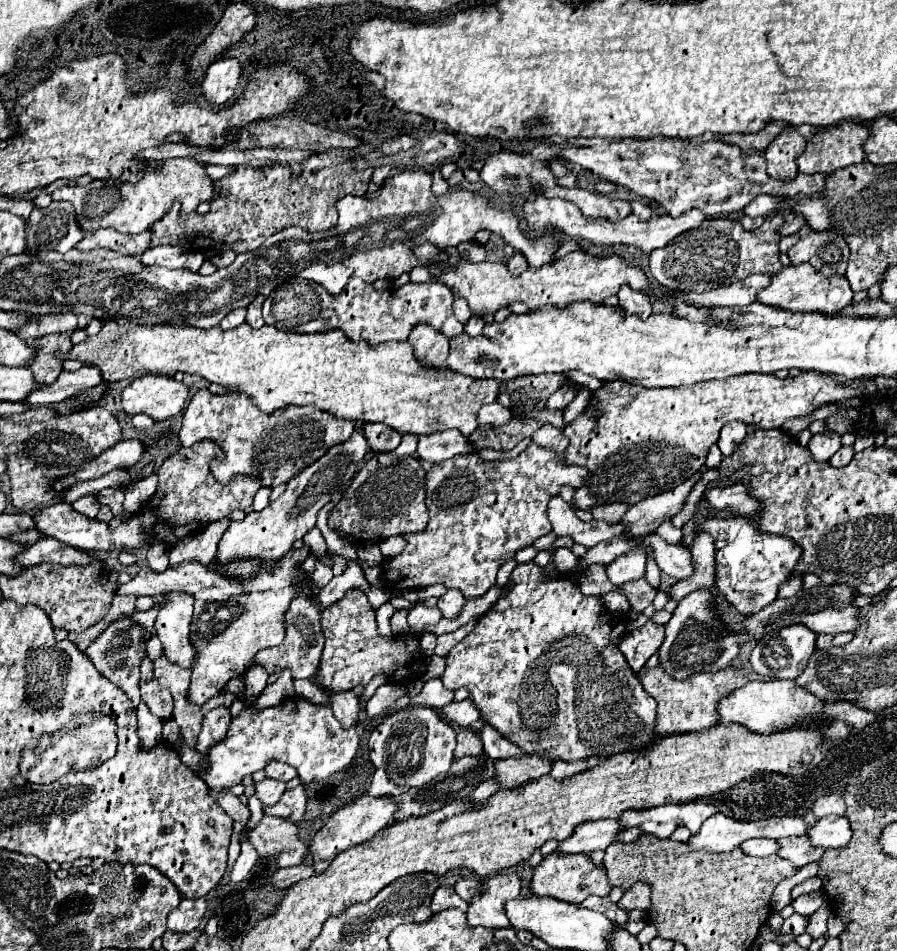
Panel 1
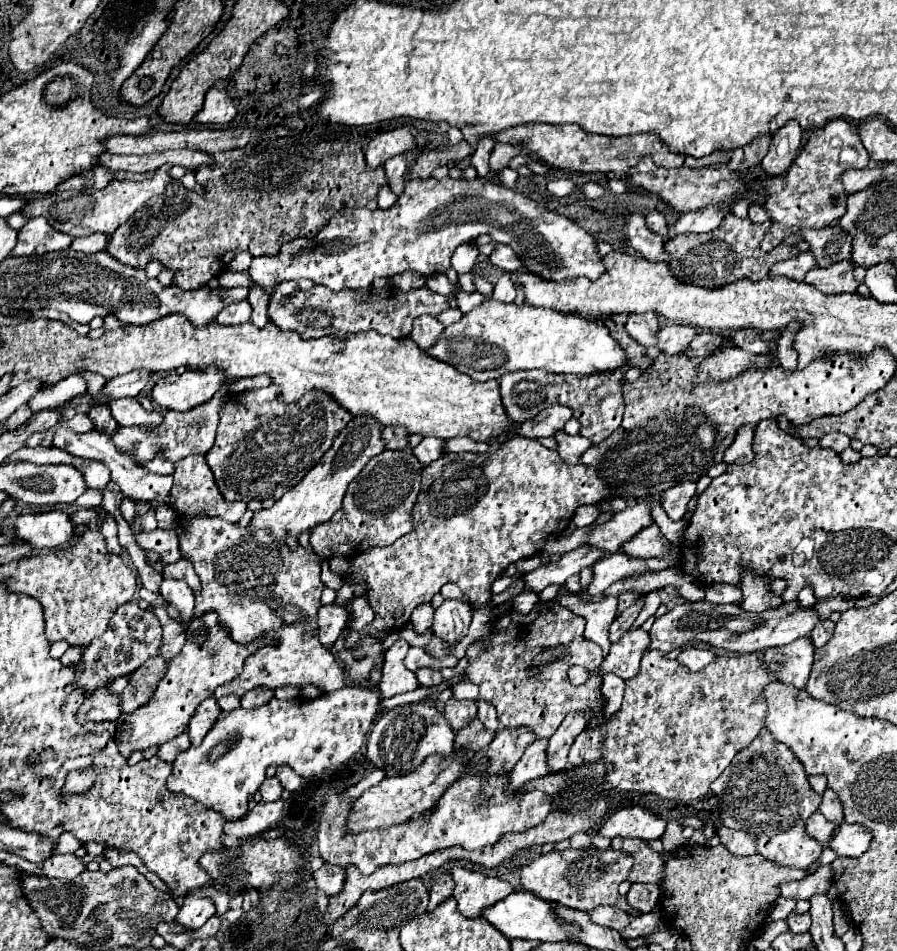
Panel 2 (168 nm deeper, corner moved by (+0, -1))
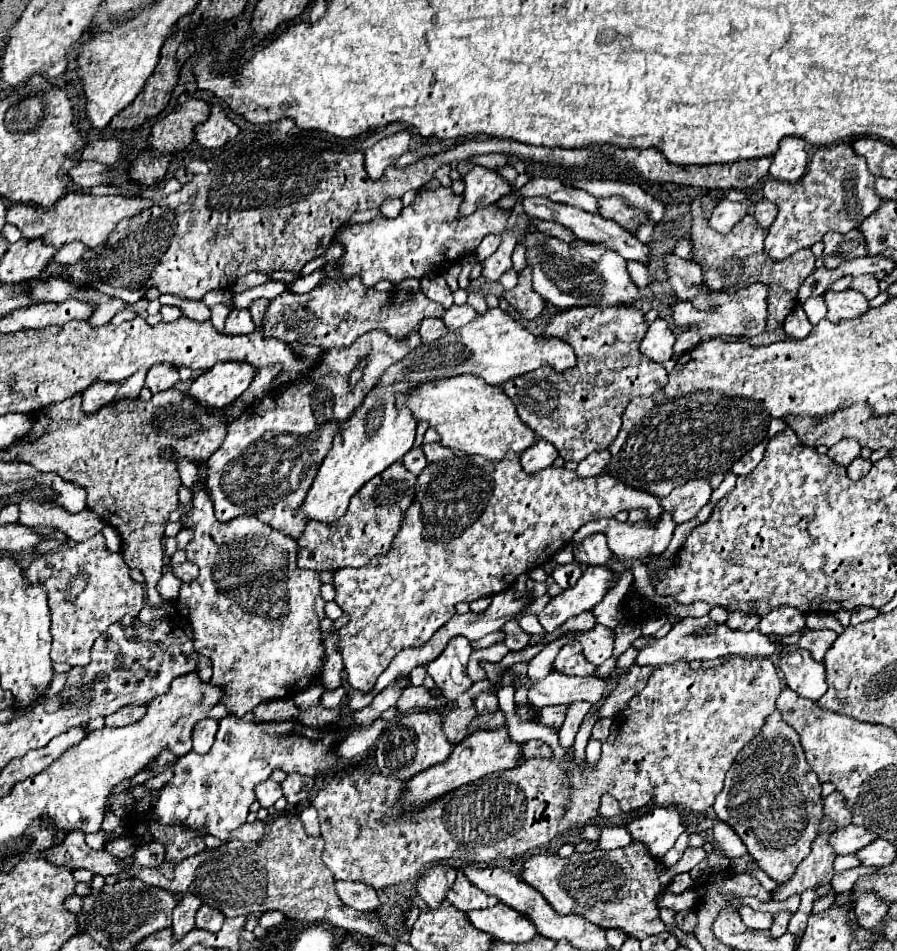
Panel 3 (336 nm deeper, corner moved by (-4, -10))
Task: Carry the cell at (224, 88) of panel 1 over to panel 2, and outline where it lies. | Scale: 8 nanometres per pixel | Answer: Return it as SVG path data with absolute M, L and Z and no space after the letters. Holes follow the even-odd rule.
M212 87L206 93L206 101L202 111L196 115L198 123L216 123L224 125L236 115L236 101L230 97L228 89Z

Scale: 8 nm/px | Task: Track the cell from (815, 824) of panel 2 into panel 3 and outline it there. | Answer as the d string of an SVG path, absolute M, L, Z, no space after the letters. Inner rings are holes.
M850 824L850 826L838 828L838 832L832 834L830 844L834 846L836 854L852 854L852 852L860 850L862 846L868 846L876 838L878 838L878 834L870 834L864 826Z

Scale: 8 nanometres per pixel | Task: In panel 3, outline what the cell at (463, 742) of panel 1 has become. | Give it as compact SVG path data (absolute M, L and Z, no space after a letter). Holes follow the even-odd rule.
M496 710L494 714L478 714L478 716L470 722L468 732L476 732L476 730L482 730L482 728L486 728L486 730L496 730L496 728L504 726L504 722L506 722L506 718L504 718L504 712L502 712L502 710Z

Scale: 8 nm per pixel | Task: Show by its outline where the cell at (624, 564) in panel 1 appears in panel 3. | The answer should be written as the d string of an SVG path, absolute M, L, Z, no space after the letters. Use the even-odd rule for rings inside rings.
M588 566L576 586L550 598L546 608L538 614L538 622L546 632L552 632L570 616L592 610L604 598L612 576L614 574L606 566Z

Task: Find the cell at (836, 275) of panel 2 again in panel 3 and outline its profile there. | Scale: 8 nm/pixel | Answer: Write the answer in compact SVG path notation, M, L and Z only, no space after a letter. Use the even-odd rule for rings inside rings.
M844 290L844 292L826 292L824 294L826 304L828 304L828 320L838 324L840 320L854 320L870 310L870 304L862 294L854 290Z

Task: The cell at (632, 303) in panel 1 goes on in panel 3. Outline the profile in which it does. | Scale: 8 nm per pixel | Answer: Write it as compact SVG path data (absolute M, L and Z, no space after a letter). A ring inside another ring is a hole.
M656 320L656 322L650 324L650 328L648 328L648 332L646 332L646 336L640 344L640 350L650 360L664 364L674 354L674 350L672 350L674 342L676 342L676 336L670 330L670 324L666 320Z

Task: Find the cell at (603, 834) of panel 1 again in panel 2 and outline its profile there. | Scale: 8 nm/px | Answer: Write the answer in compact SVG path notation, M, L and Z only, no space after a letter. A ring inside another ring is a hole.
M632 805L618 809L604 821L598 829L598 835L614 839L614 837L638 837L638 839L660 839L666 829L666 821L656 817L654 813Z

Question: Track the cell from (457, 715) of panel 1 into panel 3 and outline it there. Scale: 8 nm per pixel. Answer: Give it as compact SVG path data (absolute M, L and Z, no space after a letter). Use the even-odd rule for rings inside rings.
M474 706L450 710L450 712L444 716L444 722L442 722L442 730L444 730L448 742L460 744L460 742L468 736L468 722L470 722L472 718L476 718Z

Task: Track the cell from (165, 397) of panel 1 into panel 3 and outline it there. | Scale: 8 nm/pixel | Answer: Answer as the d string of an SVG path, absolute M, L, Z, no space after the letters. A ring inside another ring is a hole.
M218 362L192 384L190 394L204 406L226 408L252 384L256 372L248 362Z

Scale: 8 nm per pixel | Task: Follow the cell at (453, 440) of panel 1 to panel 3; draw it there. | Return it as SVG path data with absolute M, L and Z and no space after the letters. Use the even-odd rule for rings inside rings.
M412 448L410 454L406 454L406 456L402 458L402 464L404 464L414 476L418 476L418 474L424 470L424 466L426 466L424 452L422 452L420 448Z

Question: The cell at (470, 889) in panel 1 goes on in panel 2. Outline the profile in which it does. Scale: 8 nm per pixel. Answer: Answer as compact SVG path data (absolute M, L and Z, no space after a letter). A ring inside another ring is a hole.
M454 867L452 877L456 881L454 899L458 901L458 909L462 911L462 915L468 919L482 917L484 909L488 909L490 905L494 905L494 901L500 901L514 891L508 881L474 873L462 867Z

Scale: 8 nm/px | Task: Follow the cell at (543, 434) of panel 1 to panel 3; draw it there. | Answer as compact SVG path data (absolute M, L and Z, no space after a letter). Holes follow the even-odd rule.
M600 450L600 452L594 452L594 454L586 456L586 458L578 464L578 470L576 470L576 472L578 472L582 478L598 476L598 474L602 474L602 472L606 470L608 462L610 462L610 452L608 452L608 450Z

